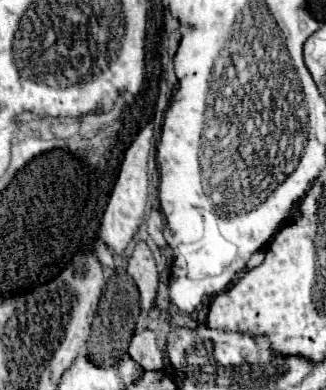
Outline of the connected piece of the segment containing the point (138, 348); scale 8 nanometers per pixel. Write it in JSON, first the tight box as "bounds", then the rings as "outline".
{"bounds":[129,332,165,372],"outline":[[[141,332],[137,334],[131,344],[129,344],[129,356],[141,364],[143,370],[147,372],[155,372],[155,370],[163,370],[165,364],[161,362],[161,354],[159,348],[155,344],[155,334],[153,332]]]}

